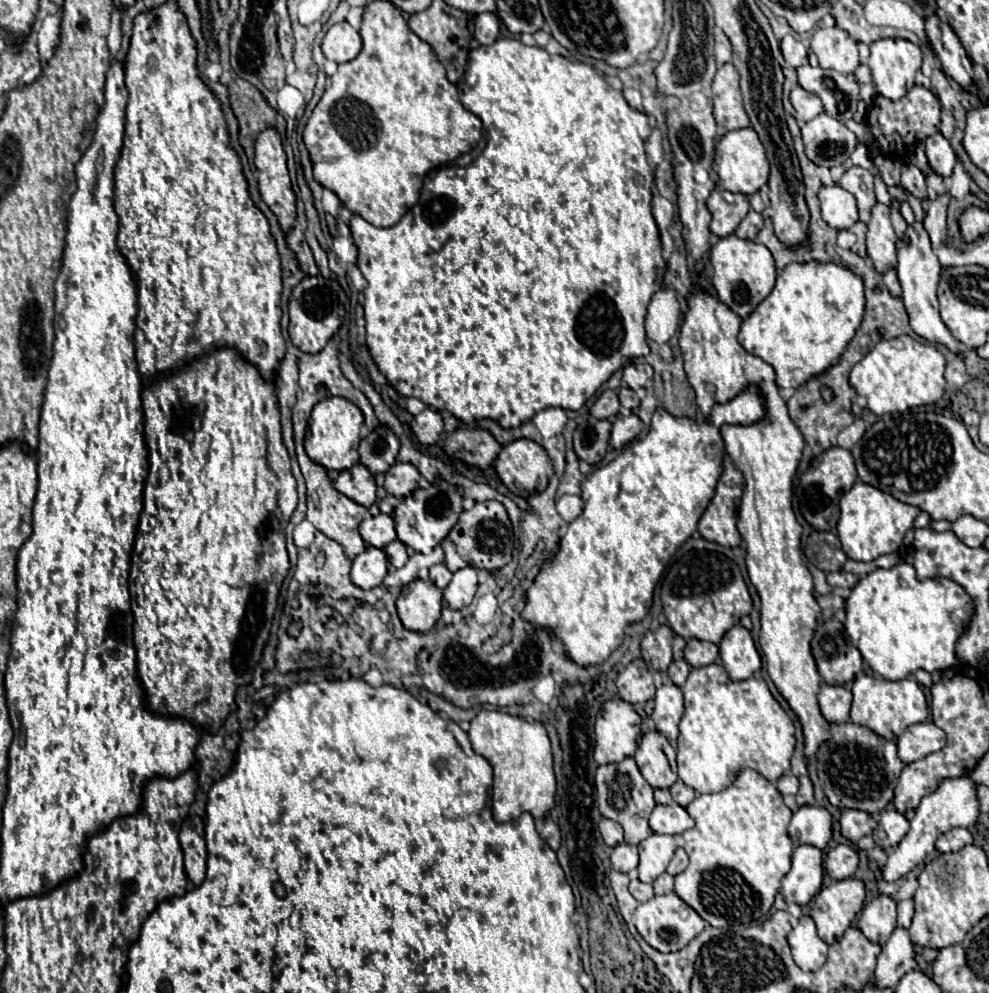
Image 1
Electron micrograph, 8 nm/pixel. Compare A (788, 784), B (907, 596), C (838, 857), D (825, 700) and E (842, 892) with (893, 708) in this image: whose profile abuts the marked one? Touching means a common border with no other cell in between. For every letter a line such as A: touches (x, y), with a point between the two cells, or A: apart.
A: apart
B: touches (889, 679)
C: apart
D: touches (851, 704)
E: apart

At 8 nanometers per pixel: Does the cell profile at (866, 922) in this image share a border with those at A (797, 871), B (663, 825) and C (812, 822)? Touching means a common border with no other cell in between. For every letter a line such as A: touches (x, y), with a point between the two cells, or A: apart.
A: apart
B: apart
C: apart

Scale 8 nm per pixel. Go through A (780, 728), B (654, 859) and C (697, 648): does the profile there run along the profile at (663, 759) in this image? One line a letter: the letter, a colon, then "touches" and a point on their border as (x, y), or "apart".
A: touches (675, 763)
B: apart
C: apart

